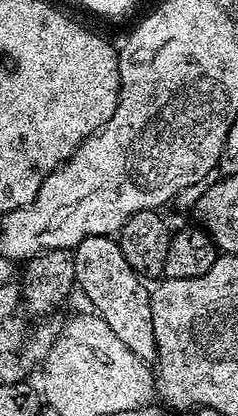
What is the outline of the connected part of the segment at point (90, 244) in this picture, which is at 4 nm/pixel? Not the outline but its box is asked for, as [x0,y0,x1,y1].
[73,236,157,360]

